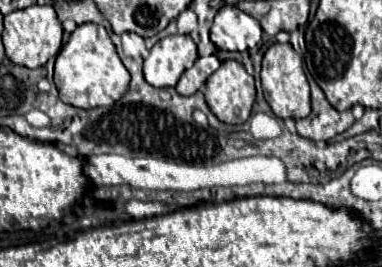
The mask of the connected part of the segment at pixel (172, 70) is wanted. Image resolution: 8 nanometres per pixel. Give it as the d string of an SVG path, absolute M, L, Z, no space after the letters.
M168 35L144 59L144 77L152 87L174 87L180 75L196 61L196 43L190 35Z

